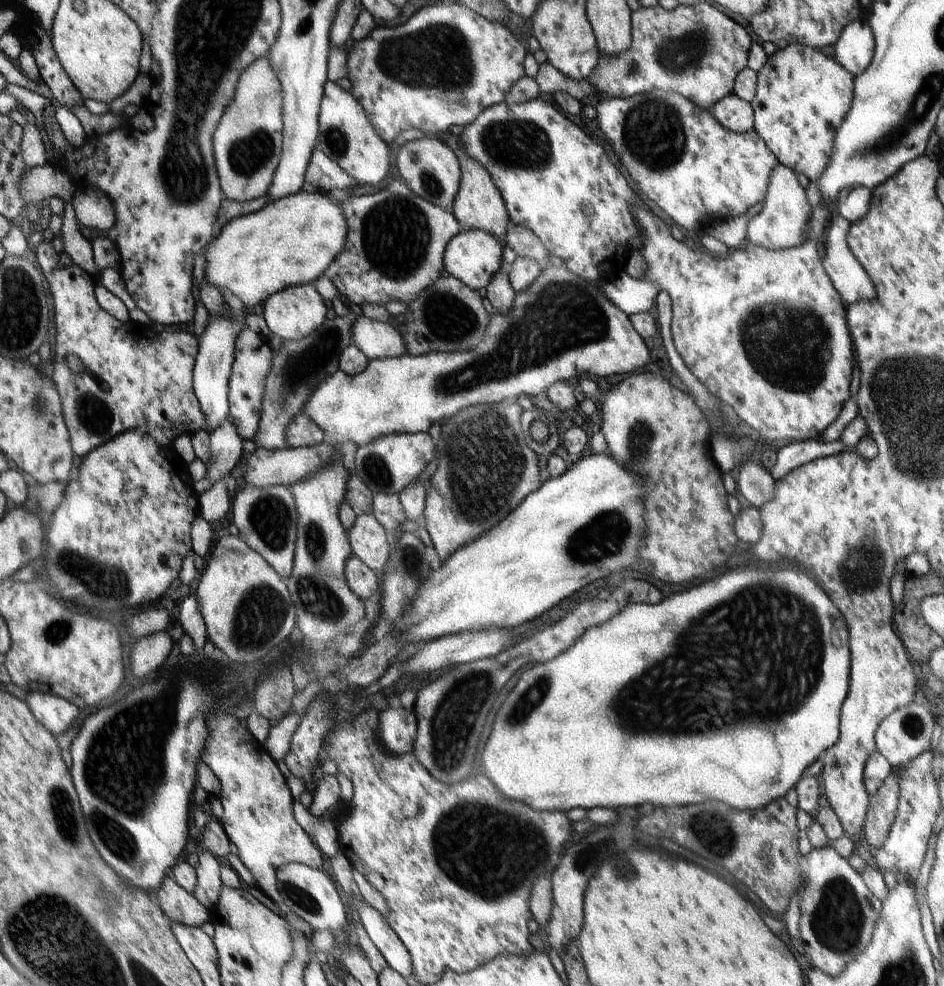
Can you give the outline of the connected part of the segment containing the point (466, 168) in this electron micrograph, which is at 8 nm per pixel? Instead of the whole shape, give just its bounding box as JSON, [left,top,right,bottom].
[450,144,510,242]

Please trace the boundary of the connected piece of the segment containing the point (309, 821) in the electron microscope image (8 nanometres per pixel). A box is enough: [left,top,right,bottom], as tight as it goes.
[292,799,341,858]

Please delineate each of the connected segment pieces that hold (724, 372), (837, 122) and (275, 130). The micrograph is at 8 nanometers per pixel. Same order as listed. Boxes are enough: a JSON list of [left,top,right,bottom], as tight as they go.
[[629,203,856,442],[750,43,855,181],[213,53,283,203]]

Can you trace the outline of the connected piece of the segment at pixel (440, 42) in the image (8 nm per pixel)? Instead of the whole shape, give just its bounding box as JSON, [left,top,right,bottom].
[347,1,527,144]

